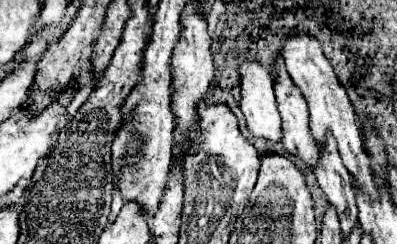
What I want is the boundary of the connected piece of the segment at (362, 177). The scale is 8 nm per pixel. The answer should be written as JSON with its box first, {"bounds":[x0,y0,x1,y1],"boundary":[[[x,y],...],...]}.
{"bounds":[282,34,376,198],"boundary":[[[310,34],[288,36],[288,40],[282,48],[282,56],[286,60],[286,68],[288,68],[290,78],[294,80],[296,88],[302,92],[302,96],[308,102],[310,130],[312,130],[314,140],[320,146],[324,146],[328,136],[334,136],[334,140],[338,144],[340,158],[342,158],[344,166],[348,168],[348,172],[354,176],[356,188],[364,190],[364,194],[368,194],[370,198],[376,198],[376,188],[372,188],[372,172],[368,170],[368,154],[364,154],[364,144],[360,138],[360,126],[358,126],[354,108],[352,108],[344,88],[340,86],[330,62],[324,58],[318,40],[312,38]]]}

